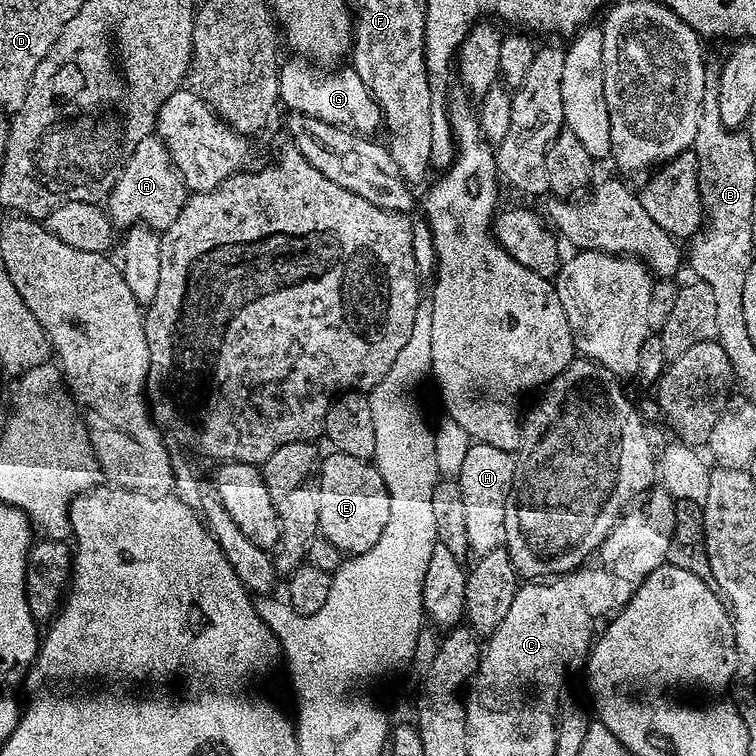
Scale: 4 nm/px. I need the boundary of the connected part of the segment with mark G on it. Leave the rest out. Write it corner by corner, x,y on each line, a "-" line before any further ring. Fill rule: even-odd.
296,58
300,60
292,60
289,64
281,63
280,69
280,104
293,113
300,113
314,119
321,119
322,122
332,123
336,127
342,127
350,132
364,137
371,137
374,132
382,128
382,113
380,107
376,105
376,99
368,93
368,87
362,82
362,78
358,78
358,74
351,70
345,72
332,72
336,70
328,70
325,76
316,76
317,69
313,67
307,59

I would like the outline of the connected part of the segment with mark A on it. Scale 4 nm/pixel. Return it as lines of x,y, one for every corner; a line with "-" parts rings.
153,134
142,138
130,154
118,182
106,201
106,211
112,218
113,225
122,226
127,230
136,225
163,230
170,227
182,214
184,204
190,193
184,186
184,179
172,164
168,148
160,141
160,137

